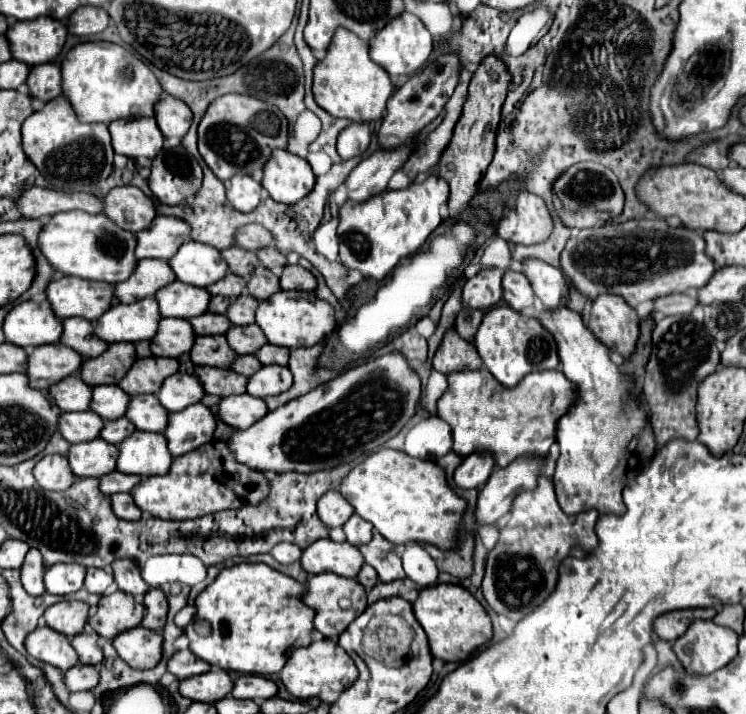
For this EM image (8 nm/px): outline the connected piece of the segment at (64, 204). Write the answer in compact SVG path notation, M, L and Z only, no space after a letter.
M49 188L25 190L17 202L17 208L25 218L37 218L37 220L49 220L49 216L55 216L57 212L69 212L69 210L85 210L89 214L103 212L101 198L93 194L85 194L85 192L67 194Z

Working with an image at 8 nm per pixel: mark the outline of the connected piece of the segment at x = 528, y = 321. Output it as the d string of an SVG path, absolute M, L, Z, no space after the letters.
M495 306L485 312L483 322L475 334L475 348L485 364L485 368L503 384L503 386L517 386L523 376L535 370L553 370L559 366L557 344L541 324L533 316L519 314L509 306Z

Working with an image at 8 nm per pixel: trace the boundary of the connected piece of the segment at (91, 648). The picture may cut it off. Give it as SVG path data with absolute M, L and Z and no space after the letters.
M97 632L77 634L77 636L71 640L71 644L73 644L73 648L77 650L79 660L81 660L83 664L93 664L93 666L101 664L101 660L103 660L103 650L101 650L101 646L99 646L99 634L97 634Z

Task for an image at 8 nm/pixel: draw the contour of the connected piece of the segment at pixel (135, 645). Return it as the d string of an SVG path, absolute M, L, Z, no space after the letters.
M131 628L127 632L121 632L113 646L117 654L131 666L139 670L155 668L161 662L163 656L163 634L161 632L149 632L147 628Z

